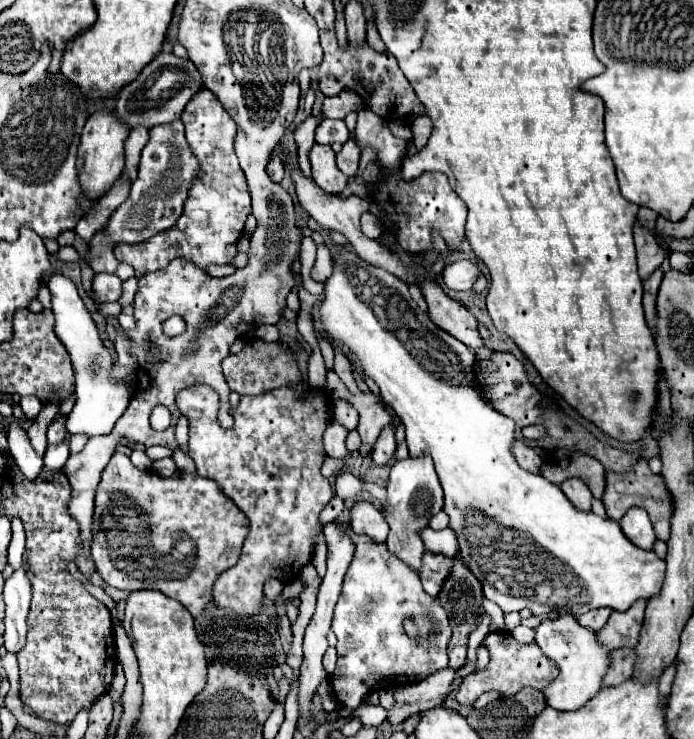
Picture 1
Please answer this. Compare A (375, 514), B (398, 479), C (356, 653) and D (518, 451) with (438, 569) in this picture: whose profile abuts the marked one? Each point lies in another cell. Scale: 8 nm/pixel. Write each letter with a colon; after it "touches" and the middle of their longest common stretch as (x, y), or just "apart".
A: apart
B: touches (421, 559)
C: touches (422, 586)
D: apart

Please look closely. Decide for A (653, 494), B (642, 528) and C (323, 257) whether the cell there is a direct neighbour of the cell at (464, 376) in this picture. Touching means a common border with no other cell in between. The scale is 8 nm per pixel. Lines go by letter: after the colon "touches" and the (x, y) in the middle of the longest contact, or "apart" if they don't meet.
A: touches (611, 518)
B: touches (630, 540)
C: touches (332, 269)

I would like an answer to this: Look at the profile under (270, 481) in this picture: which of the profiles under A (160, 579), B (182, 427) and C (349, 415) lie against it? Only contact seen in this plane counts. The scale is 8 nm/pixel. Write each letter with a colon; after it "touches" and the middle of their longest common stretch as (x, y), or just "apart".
A: touches (244, 515)
B: touches (188, 440)
C: touches (329, 408)

